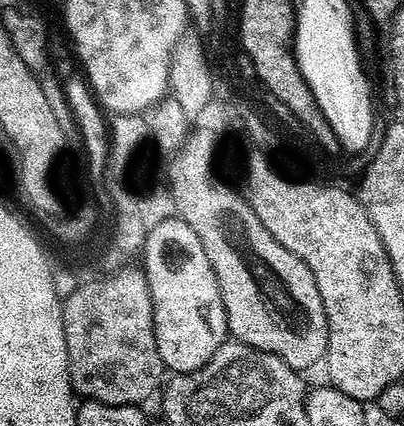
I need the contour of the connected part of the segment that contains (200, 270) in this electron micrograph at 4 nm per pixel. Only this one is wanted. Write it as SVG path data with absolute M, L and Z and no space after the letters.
M180 218L173 219L149 225L140 264L152 298L156 346L160 350L163 369L177 374L203 368L219 346L227 343L228 329L224 302L208 254L204 254L196 230Z

